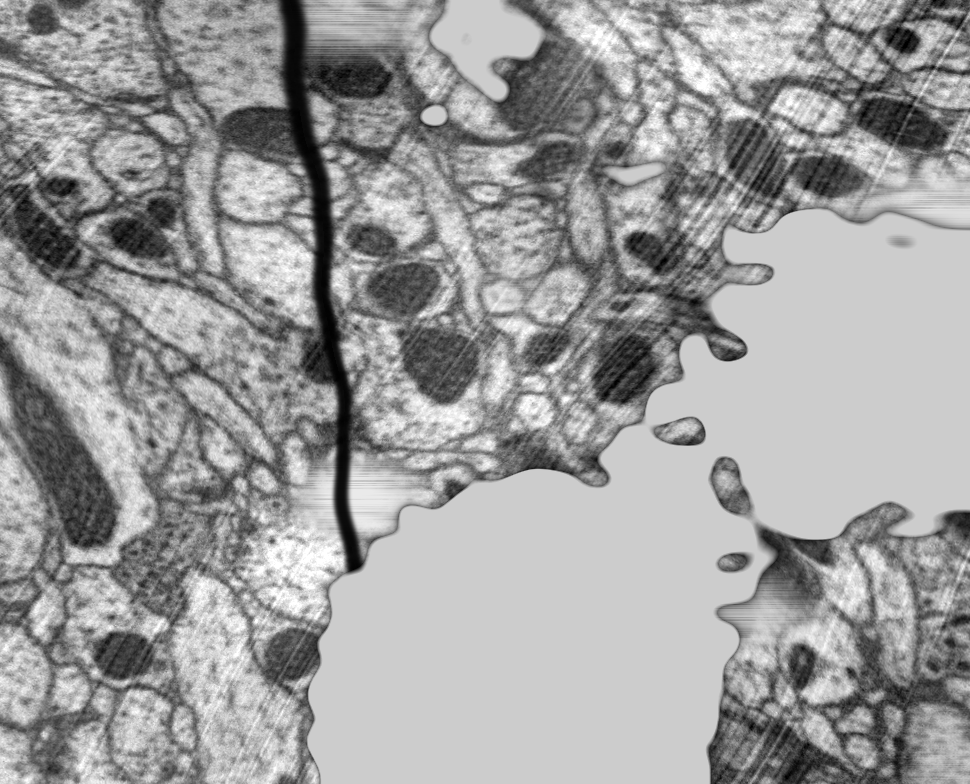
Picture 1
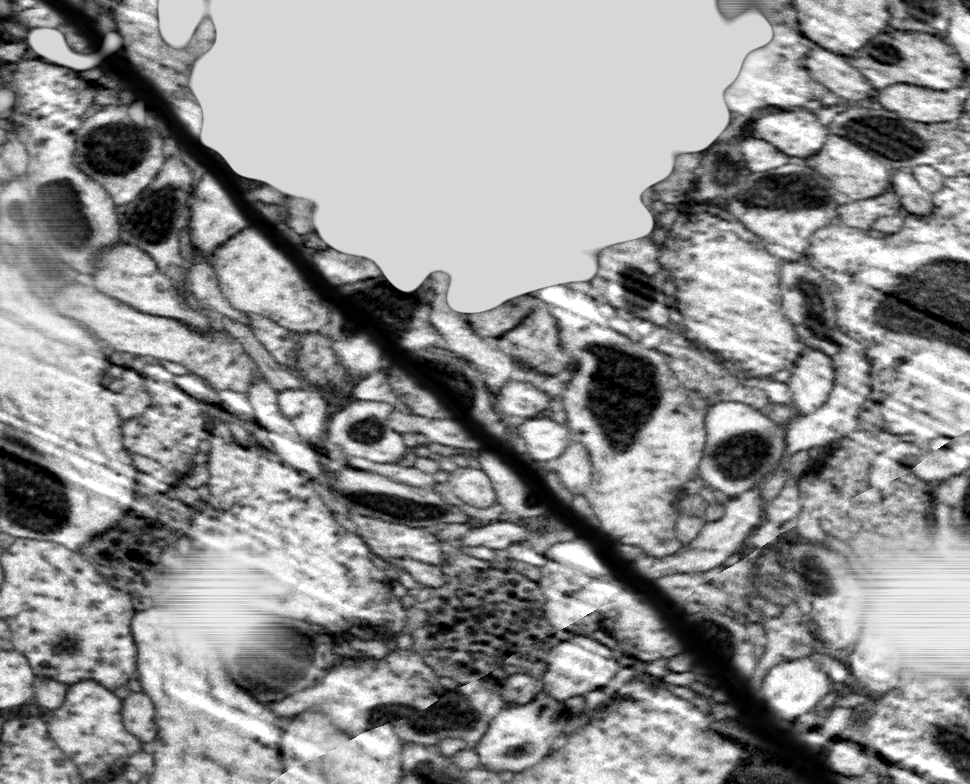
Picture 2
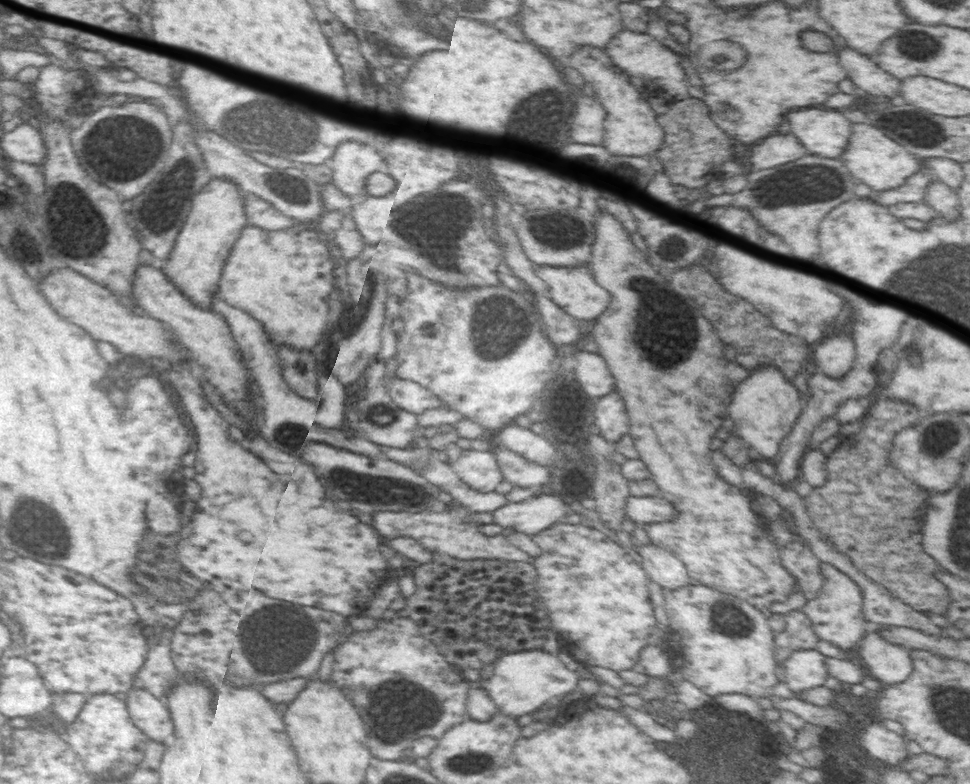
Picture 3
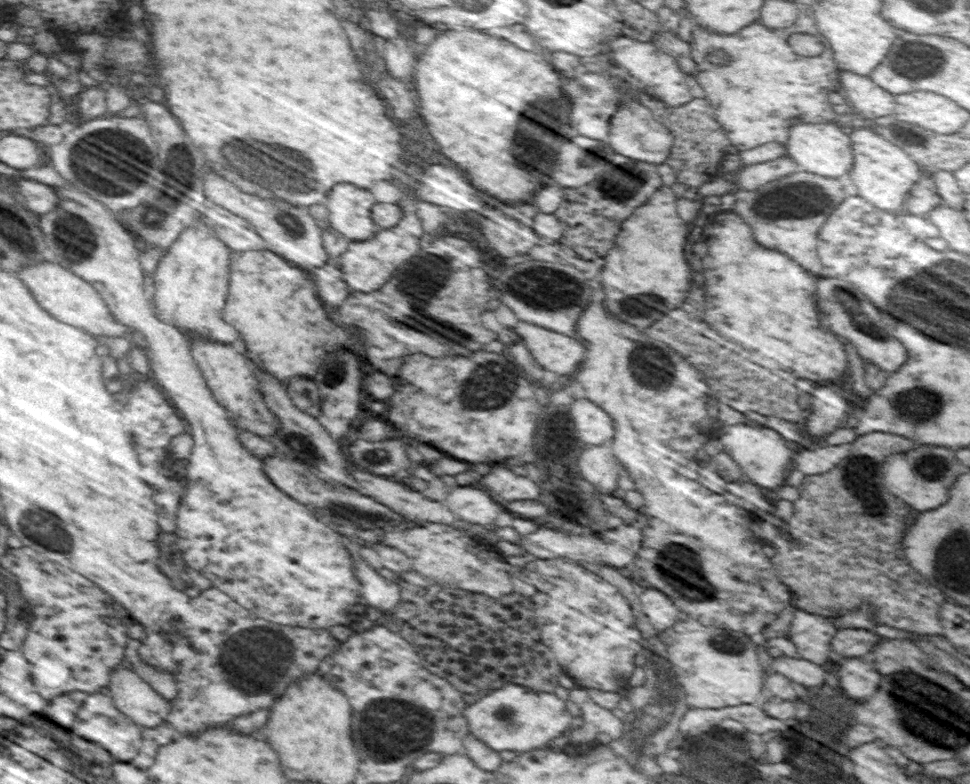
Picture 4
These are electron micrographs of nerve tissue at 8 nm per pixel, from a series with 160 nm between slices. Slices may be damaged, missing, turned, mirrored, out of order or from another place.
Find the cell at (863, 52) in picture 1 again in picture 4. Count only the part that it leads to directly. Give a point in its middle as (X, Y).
(869, 102)

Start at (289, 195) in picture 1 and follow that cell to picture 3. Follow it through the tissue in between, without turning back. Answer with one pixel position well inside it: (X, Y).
(216, 221)

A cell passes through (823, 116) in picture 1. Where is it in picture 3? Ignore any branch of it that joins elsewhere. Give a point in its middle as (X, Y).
(826, 133)

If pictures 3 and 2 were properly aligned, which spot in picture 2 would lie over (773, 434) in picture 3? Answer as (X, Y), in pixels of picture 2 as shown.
(738, 477)

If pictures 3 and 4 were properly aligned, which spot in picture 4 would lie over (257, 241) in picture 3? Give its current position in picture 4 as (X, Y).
(254, 260)

